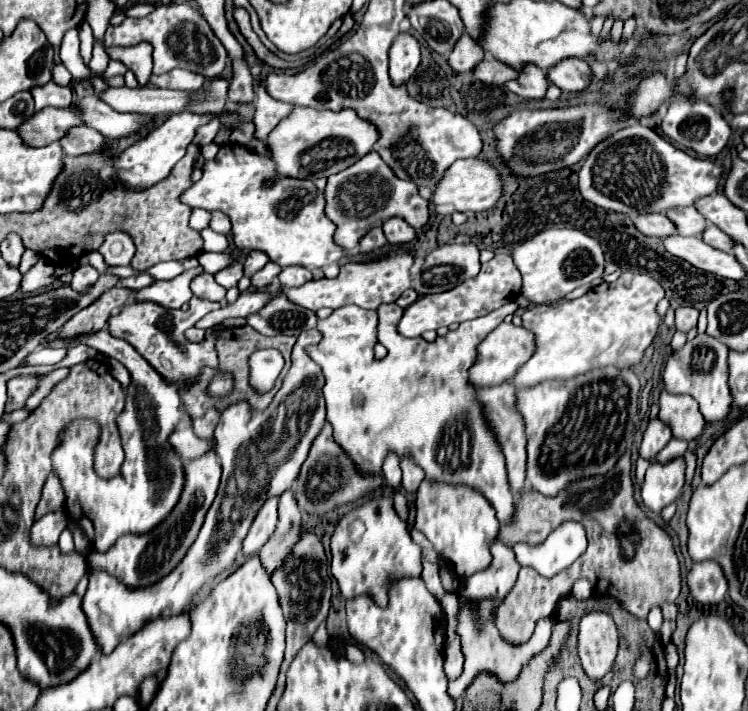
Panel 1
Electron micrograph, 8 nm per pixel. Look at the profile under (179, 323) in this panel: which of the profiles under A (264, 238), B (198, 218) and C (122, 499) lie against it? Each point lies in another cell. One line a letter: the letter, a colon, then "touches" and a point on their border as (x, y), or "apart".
A: apart
B: apart
C: touches (142, 357)

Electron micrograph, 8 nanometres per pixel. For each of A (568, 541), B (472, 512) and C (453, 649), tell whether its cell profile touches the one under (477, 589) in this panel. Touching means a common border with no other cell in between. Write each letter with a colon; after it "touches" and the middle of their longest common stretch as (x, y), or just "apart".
A: touches (516, 557)
B: touches (484, 569)
C: apart

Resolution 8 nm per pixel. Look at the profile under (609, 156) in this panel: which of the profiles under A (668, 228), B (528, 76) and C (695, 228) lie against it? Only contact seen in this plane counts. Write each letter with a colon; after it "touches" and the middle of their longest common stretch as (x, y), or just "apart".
A: touches (649, 212)
B: apart
C: touches (679, 206)

